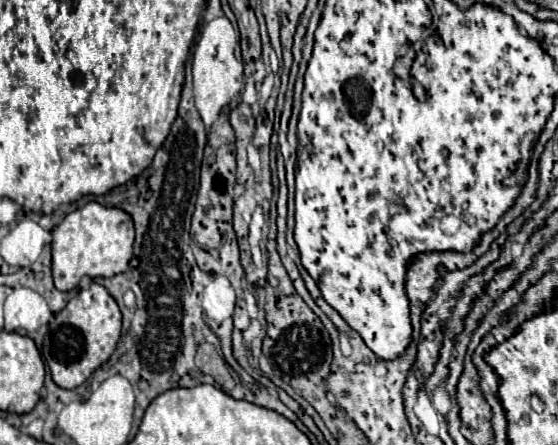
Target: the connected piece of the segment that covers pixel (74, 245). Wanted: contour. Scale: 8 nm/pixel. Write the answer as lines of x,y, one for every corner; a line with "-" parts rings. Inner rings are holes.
97,201
69,213
53,229
53,281
59,291
71,291
83,277
113,277
129,269
135,229
131,215
117,207
103,207

